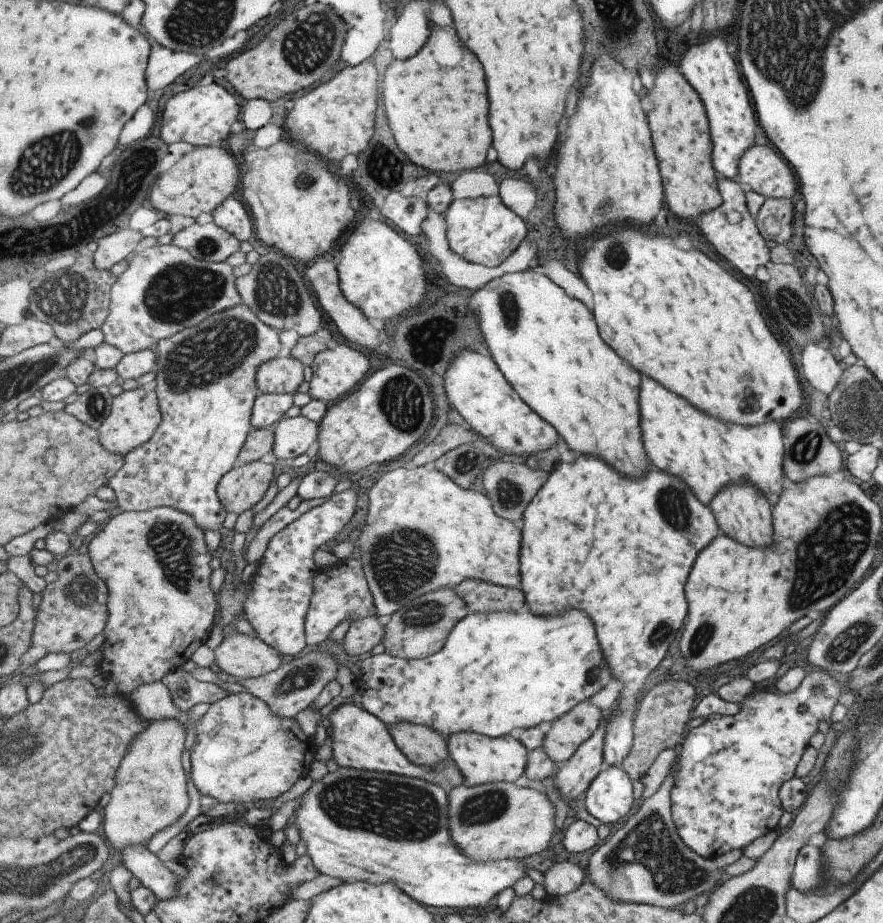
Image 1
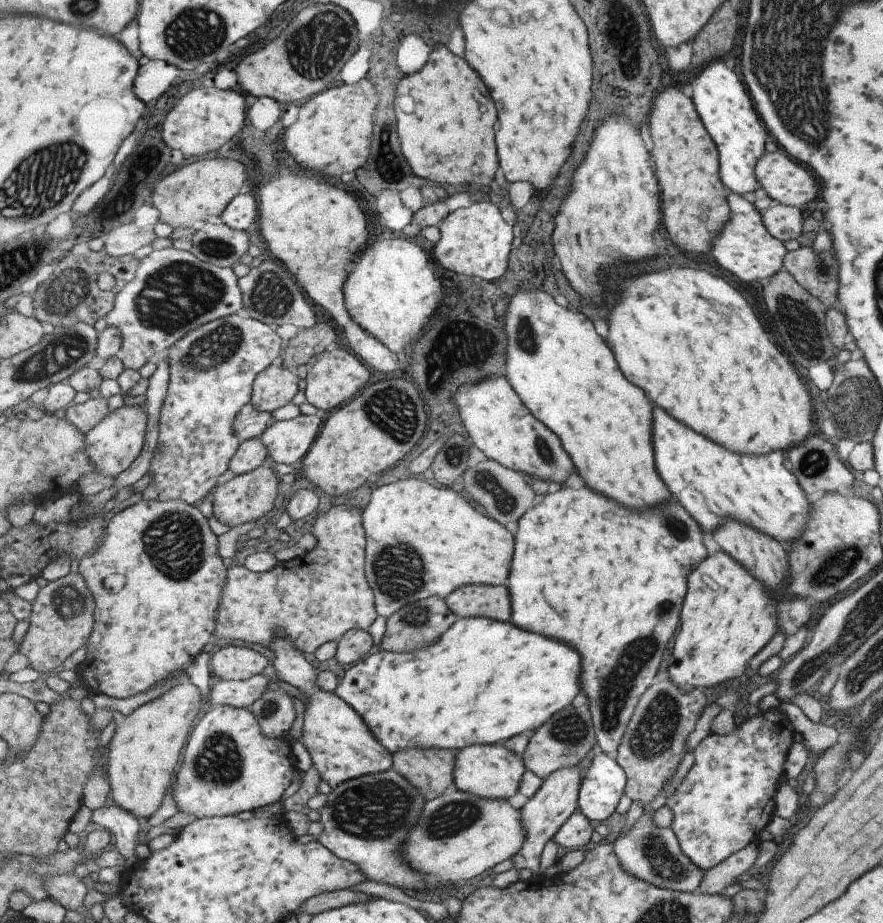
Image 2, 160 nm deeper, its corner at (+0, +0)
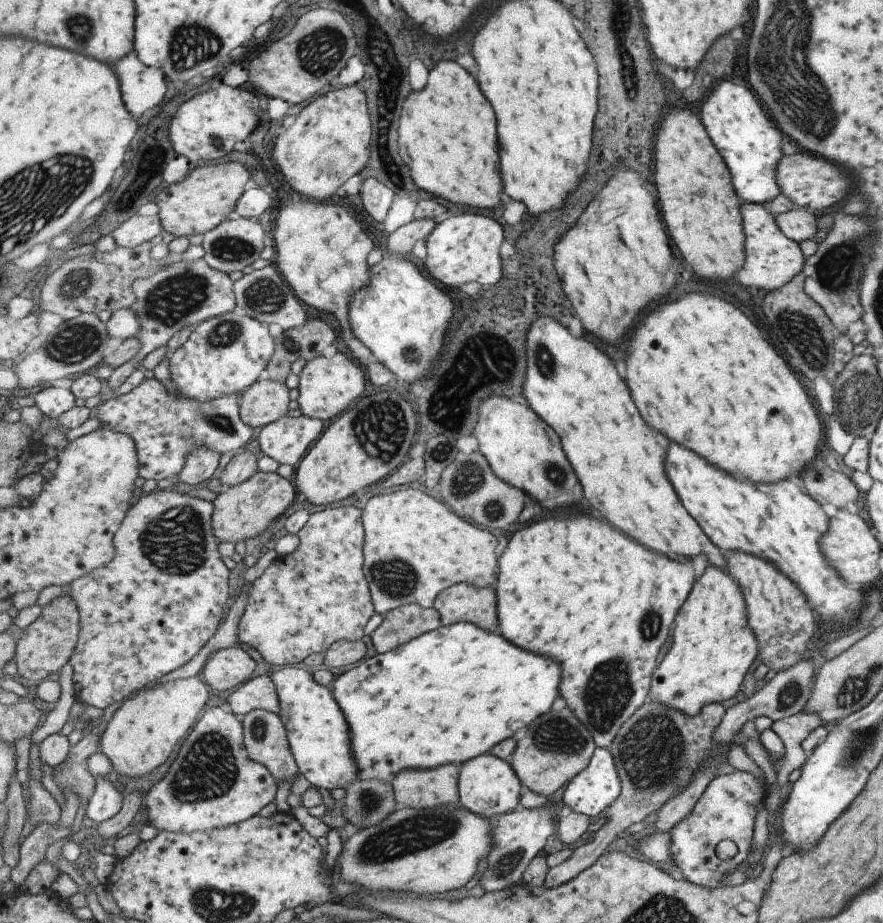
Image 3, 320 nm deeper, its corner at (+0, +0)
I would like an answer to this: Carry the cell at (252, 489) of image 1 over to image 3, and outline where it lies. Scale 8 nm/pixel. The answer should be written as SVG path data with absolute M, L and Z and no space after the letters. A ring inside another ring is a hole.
M277 471L268 473L259 472L247 482L236 487L229 487L225 492L218 494L214 500L215 508L212 514L212 527L215 536L220 542L247 542L253 539L264 540L269 531L269 524L277 520L287 508L295 502L295 483L289 482Z

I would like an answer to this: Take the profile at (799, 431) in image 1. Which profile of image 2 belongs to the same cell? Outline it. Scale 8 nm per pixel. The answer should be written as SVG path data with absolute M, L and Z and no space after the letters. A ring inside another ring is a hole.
M816 430L801 444L783 451L782 456L789 462L788 470L792 472L804 493L815 498L819 494L838 492L839 488L849 488L853 484L851 471L836 457L835 451L834 446Z

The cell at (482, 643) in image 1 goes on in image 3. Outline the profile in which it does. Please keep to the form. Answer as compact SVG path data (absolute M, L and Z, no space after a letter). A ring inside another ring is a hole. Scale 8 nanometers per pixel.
M460 622L441 626L437 630L418 636L399 648L386 653L378 653L366 659L357 667L343 673L341 678L337 678L331 689L348 721L350 738L352 739L352 755L359 770L357 780L383 781L393 784L396 776L408 769L433 770L445 765L462 765L485 753L491 754L499 742L503 743L507 739L513 738L515 732L519 732L521 728L527 728L529 724L533 724L540 716L550 711L549 708L553 706L555 698L560 695L561 678L563 676L561 676L561 667L558 662L553 662L553 660L537 653L517 648L501 633L486 631L473 623Z

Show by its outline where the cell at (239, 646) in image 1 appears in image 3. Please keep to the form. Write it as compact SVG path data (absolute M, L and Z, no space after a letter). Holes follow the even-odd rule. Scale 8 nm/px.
M229 647L216 650L205 664L201 677L214 690L225 692L247 683L257 668L257 662L249 652L240 647Z

